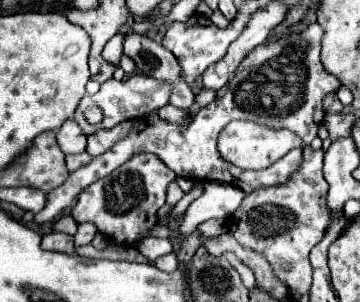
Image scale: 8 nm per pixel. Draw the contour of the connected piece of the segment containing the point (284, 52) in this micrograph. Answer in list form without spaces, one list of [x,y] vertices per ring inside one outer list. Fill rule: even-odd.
[[[311,24],[301,34],[283,36],[279,40],[261,44],[257,50],[249,54],[249,58],[245,58],[245,62],[241,62],[241,68],[235,70],[233,78],[223,88],[225,92],[219,92],[219,96],[209,106],[197,110],[193,114],[193,122],[185,130],[181,130],[175,124],[163,122],[155,112],[149,114],[147,120],[139,120],[125,138],[113,144],[107,152],[95,156],[91,164],[71,172],[63,186],[49,192],[47,206],[45,210],[41,210],[41,214],[35,216],[35,222],[45,224],[45,222],[55,220],[65,208],[69,208],[77,200],[77,194],[85,190],[85,186],[105,178],[105,174],[111,174],[117,166],[125,164],[137,152],[155,154],[177,176],[193,178],[193,180],[217,180],[217,182],[237,186],[245,192],[245,170],[221,158],[219,148],[217,148],[217,138],[229,122],[251,120],[269,128],[293,130],[301,138],[303,144],[311,144],[325,116],[321,108],[323,96],[341,86],[341,82],[335,76],[325,72],[319,60],[321,36],[323,36],[321,26]],[[289,42],[293,42],[293,46]]]

